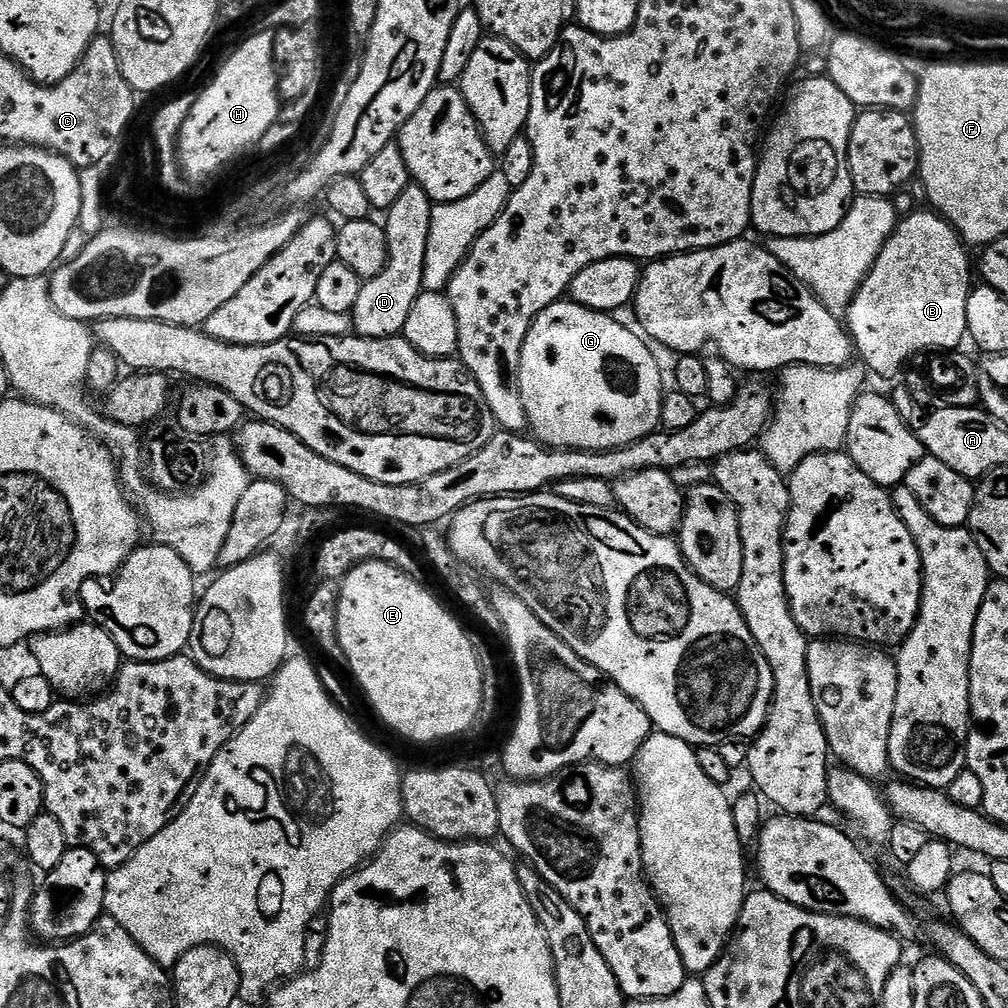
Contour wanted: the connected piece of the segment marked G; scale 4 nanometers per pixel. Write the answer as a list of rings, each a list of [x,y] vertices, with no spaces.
[[[568,298],[552,304],[534,318],[534,322],[526,334],[526,342],[522,346],[522,354],[520,355],[520,397],[528,415],[528,428],[531,435],[539,443],[549,448],[577,448],[578,450],[590,450],[591,452],[609,452],[627,444],[636,444],[661,427],[660,415],[662,414],[662,402],[664,401],[666,385],[664,385],[664,376],[660,373],[660,364],[656,361],[655,354],[647,348],[649,345],[646,343],[645,337],[640,334],[635,336],[626,325],[619,324],[616,319],[615,315],[606,312],[595,312],[582,307],[580,304],[572,303],[571,299]]]

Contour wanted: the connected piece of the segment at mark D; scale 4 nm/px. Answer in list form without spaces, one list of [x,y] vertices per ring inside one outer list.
[[[416,183],[410,185],[407,190],[390,206],[382,223],[386,242],[388,243],[388,261],[382,270],[374,278],[363,281],[360,285],[358,302],[354,302],[352,311],[352,327],[355,335],[365,336],[371,340],[385,340],[387,336],[400,336],[406,326],[406,317],[410,315],[410,306],[420,297],[424,291],[424,267],[426,266],[426,238],[430,238],[430,214],[432,213],[433,202],[422,190],[422,186]]]

